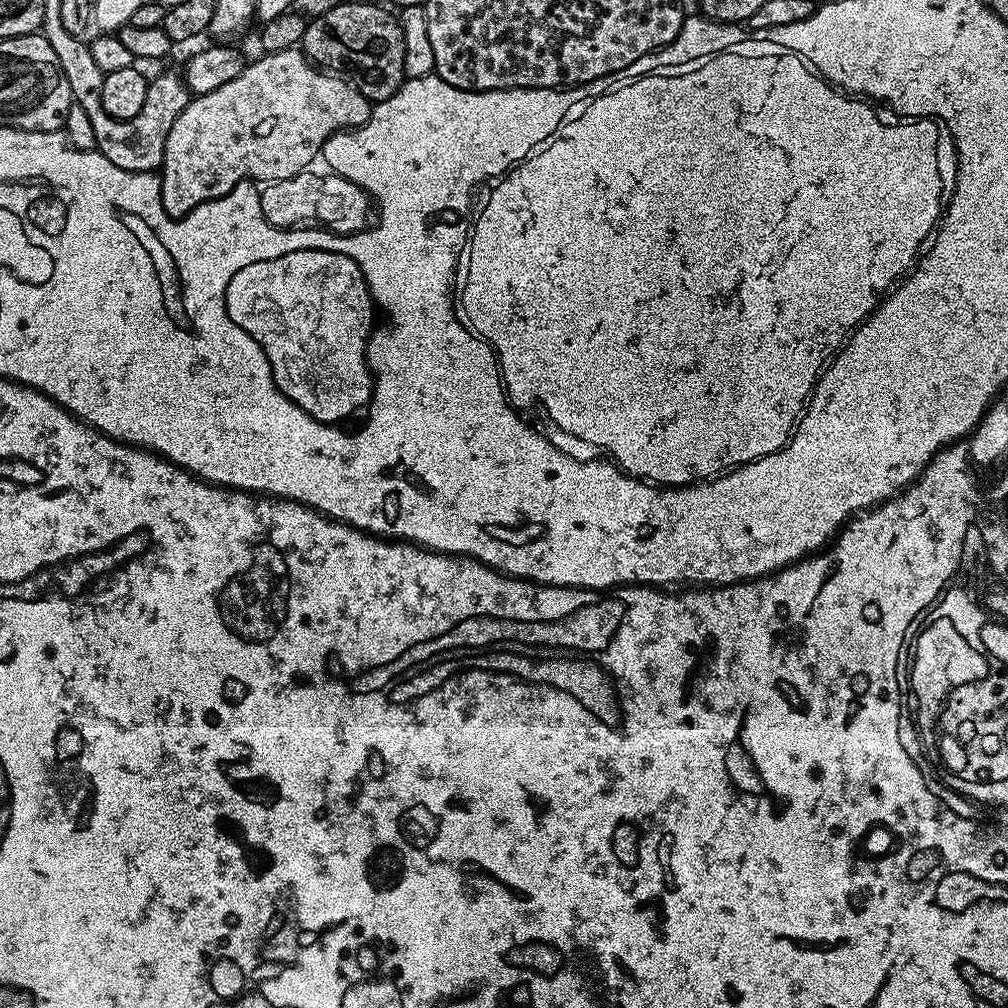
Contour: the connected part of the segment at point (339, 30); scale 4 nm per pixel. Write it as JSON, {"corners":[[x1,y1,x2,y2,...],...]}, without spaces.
{"corners":[[342,2,326,14,313,17,307,23,300,48,313,63,323,69,340,72,344,70,344,64,348,64,350,82,367,100,373,102,390,98,406,79,402,26,393,13,391,16,386,9,376,4]]}

